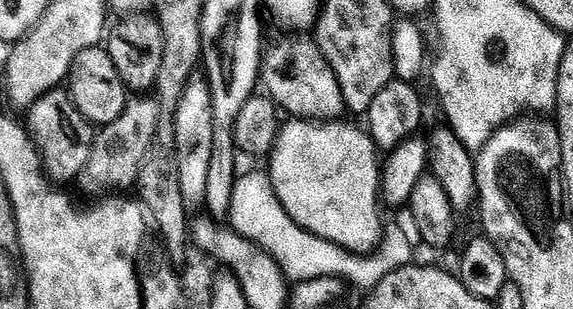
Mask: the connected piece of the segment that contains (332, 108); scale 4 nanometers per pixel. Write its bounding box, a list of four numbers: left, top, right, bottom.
[261,35,346,121]

